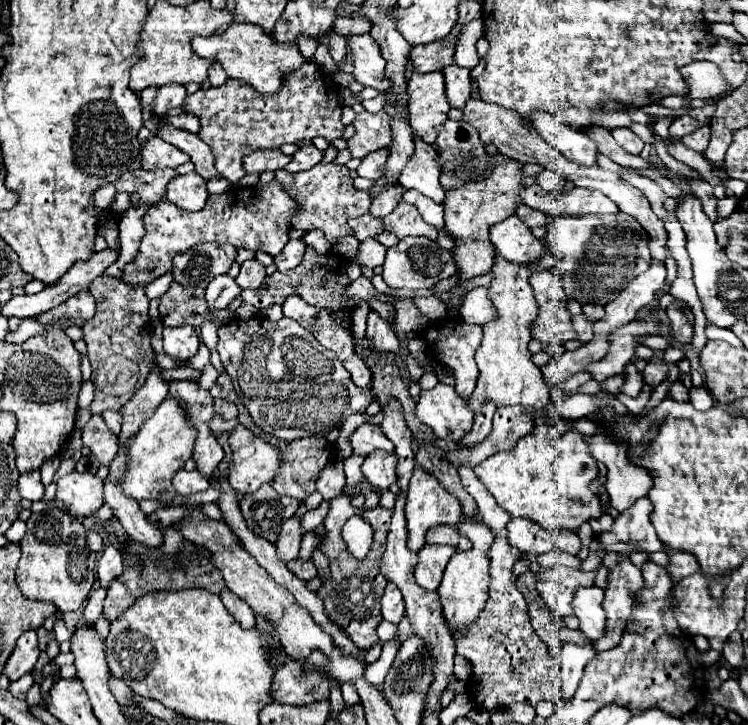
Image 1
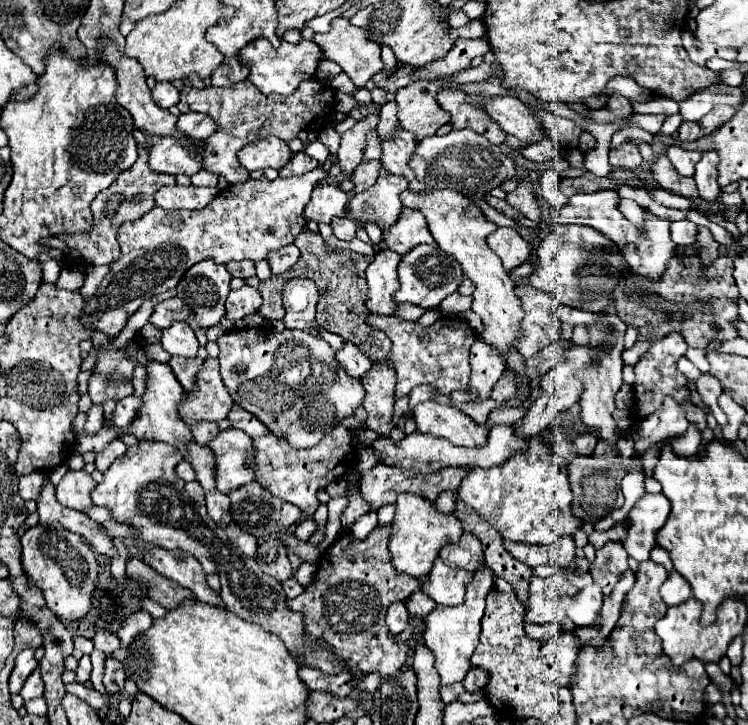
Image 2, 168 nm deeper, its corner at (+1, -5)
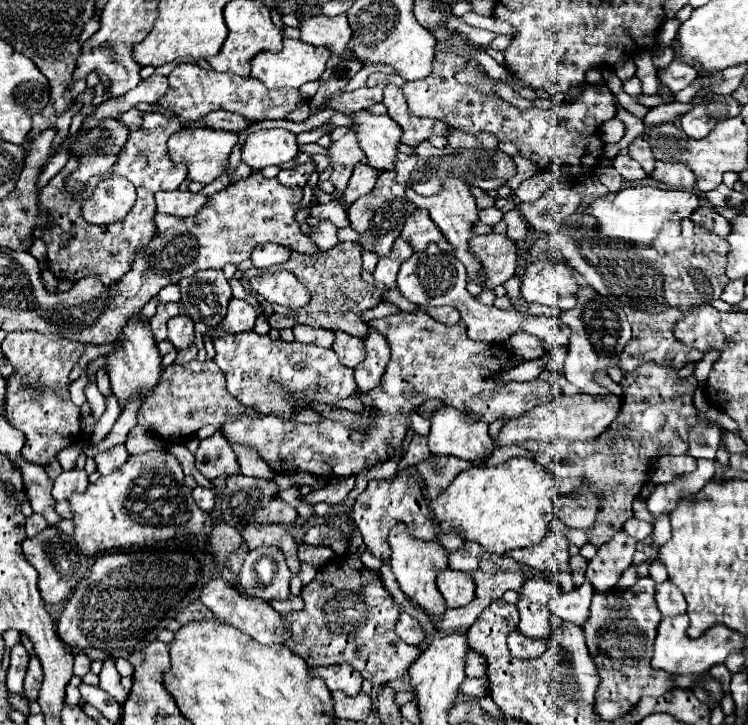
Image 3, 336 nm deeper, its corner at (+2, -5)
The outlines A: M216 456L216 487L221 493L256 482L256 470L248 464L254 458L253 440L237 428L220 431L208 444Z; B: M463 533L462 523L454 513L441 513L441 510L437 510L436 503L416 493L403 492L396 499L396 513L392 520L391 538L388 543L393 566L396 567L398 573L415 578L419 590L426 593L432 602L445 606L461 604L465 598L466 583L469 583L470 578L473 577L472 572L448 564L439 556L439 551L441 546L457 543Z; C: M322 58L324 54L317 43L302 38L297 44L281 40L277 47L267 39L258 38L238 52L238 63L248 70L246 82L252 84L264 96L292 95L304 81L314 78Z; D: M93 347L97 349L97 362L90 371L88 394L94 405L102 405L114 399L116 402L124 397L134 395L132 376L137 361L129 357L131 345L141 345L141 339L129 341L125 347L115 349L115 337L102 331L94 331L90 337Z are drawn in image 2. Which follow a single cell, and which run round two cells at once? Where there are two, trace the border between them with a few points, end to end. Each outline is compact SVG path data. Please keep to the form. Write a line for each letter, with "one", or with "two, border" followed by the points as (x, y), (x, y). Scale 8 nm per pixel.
A: one
B: two, border (438, 555), (433, 560), (429, 569), (416, 579)
C: one
D: one

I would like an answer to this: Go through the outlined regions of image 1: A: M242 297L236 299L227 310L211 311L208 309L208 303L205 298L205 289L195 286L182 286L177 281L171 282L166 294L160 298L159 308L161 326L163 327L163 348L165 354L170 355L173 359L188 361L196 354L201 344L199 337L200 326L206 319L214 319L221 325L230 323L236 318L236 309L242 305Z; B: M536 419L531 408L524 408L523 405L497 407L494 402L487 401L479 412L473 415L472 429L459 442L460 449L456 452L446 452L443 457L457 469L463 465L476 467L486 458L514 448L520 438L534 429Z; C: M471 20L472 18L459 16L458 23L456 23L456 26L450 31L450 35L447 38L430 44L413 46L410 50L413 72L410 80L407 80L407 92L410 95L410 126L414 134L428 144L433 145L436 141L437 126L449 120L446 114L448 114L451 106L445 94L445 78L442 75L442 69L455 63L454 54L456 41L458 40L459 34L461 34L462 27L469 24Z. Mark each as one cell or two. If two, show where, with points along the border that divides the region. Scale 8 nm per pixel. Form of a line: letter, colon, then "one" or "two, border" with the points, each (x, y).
A: two, border (162, 326), (188, 324), (197, 330)
B: two, border (497, 407), (492, 416), (490, 431), (476, 445), (469, 448), (460, 448)
C: two, border (441, 71), (427, 72), (413, 73)

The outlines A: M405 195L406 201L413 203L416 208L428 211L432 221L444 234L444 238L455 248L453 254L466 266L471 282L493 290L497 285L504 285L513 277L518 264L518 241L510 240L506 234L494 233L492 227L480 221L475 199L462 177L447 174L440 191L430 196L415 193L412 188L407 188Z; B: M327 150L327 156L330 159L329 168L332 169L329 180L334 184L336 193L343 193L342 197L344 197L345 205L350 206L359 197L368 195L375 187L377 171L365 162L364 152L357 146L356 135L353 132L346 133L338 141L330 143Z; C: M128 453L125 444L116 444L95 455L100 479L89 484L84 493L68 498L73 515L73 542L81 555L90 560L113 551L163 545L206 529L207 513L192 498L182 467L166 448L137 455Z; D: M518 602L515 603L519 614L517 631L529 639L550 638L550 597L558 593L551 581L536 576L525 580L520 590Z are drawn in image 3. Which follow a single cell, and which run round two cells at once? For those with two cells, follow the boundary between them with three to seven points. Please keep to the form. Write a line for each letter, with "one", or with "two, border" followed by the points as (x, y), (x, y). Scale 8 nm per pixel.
A: two, border (492, 232), (477, 234), (467, 241), (469, 253), (482, 269), (485, 287)
B: two, border (364, 160), (360, 160), (353, 167), (343, 192)
C: two, border (129, 455), (120, 466), (109, 474), (101, 476)
D: one

